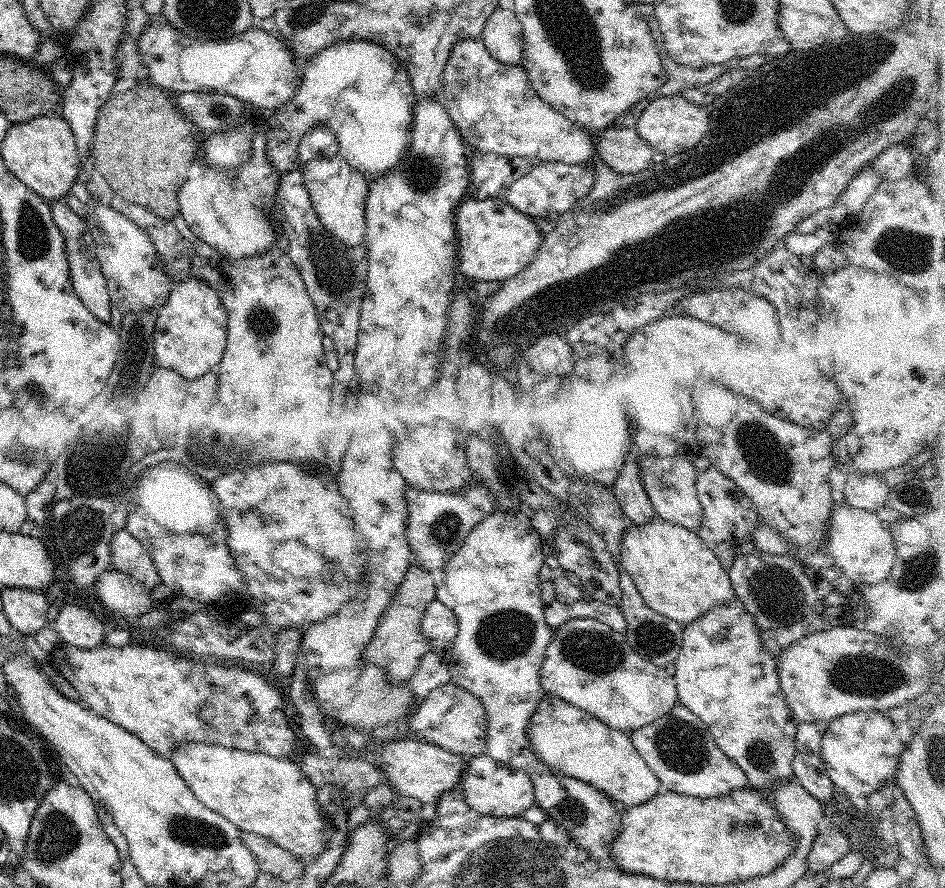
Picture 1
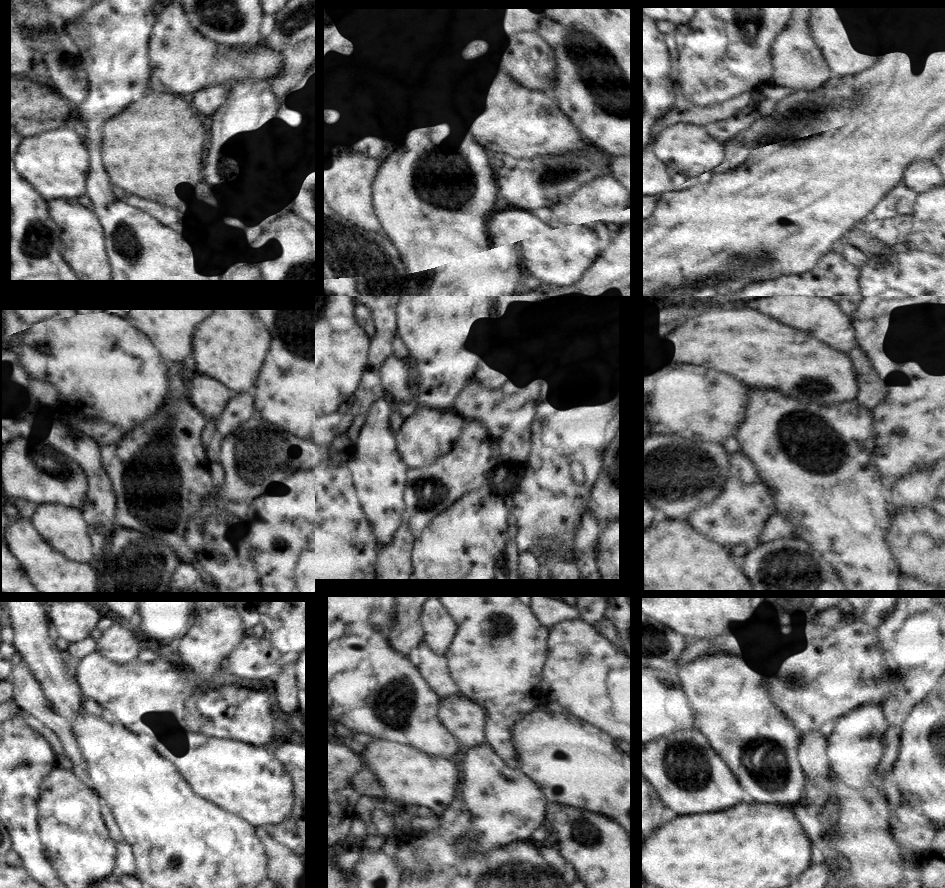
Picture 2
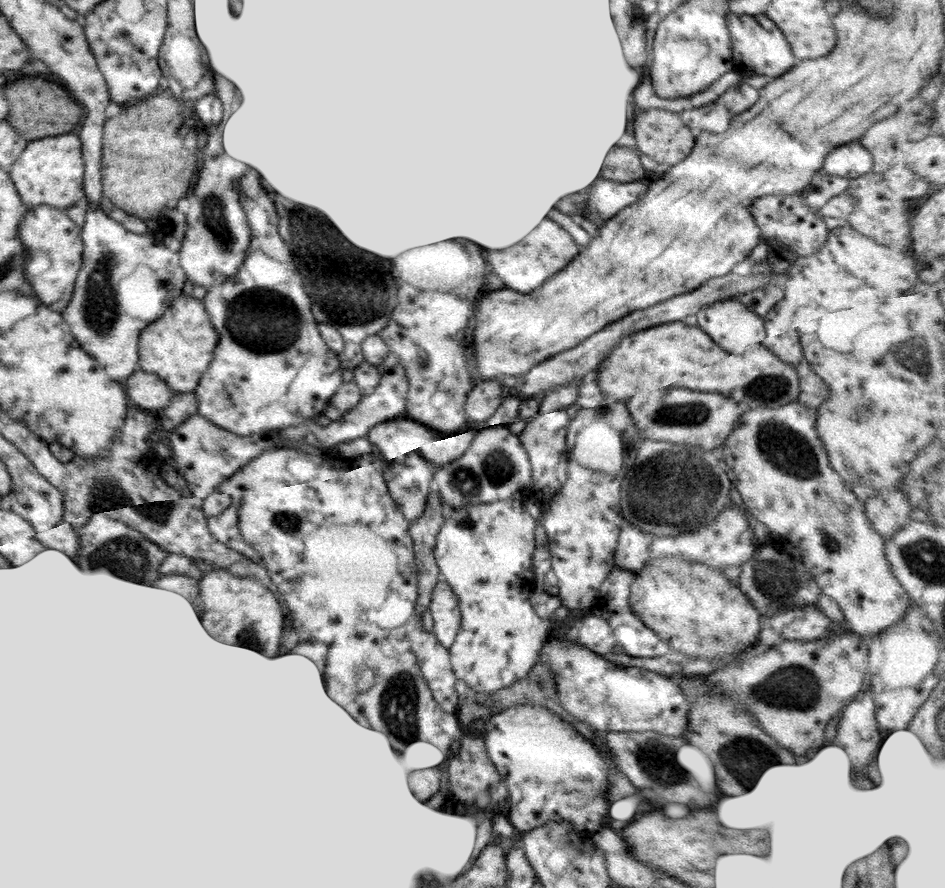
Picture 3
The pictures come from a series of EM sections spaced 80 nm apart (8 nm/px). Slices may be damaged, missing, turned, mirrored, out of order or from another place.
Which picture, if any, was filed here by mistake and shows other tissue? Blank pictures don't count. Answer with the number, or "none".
none

